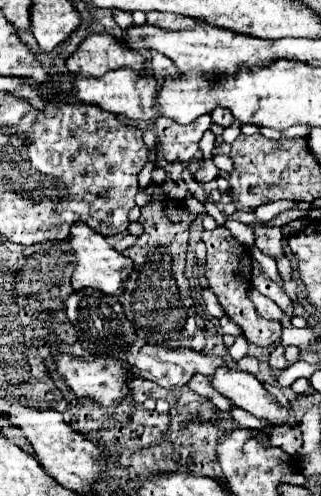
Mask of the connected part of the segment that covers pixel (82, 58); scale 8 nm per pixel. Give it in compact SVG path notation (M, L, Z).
M88 34L66 58L68 72L86 78L100 78L106 72L124 66L142 72L146 68L146 60L130 48L118 48L118 40L110 34Z

